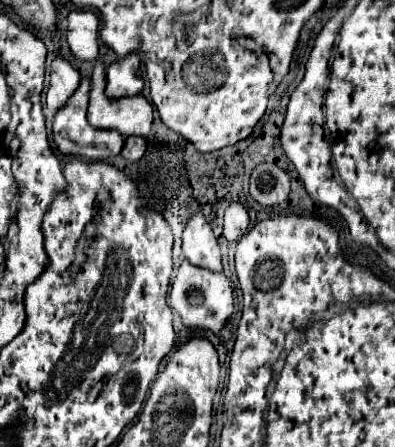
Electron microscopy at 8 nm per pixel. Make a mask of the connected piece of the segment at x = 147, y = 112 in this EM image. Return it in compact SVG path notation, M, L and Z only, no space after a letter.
M96 60L88 104L88 122L92 122L94 128L118 130L122 136L148 136L152 114L154 106L142 94L124 96L118 100L108 98L104 94L104 64Z

